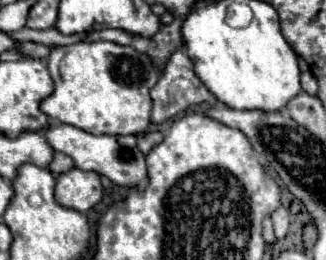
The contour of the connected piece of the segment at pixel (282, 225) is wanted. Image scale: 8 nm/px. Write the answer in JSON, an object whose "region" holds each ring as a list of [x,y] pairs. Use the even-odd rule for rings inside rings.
{"region":[[[282,206],[278,208],[274,214],[272,214],[272,222],[274,222],[274,234],[278,240],[282,240],[288,232],[288,226],[290,226],[290,212]]]}

